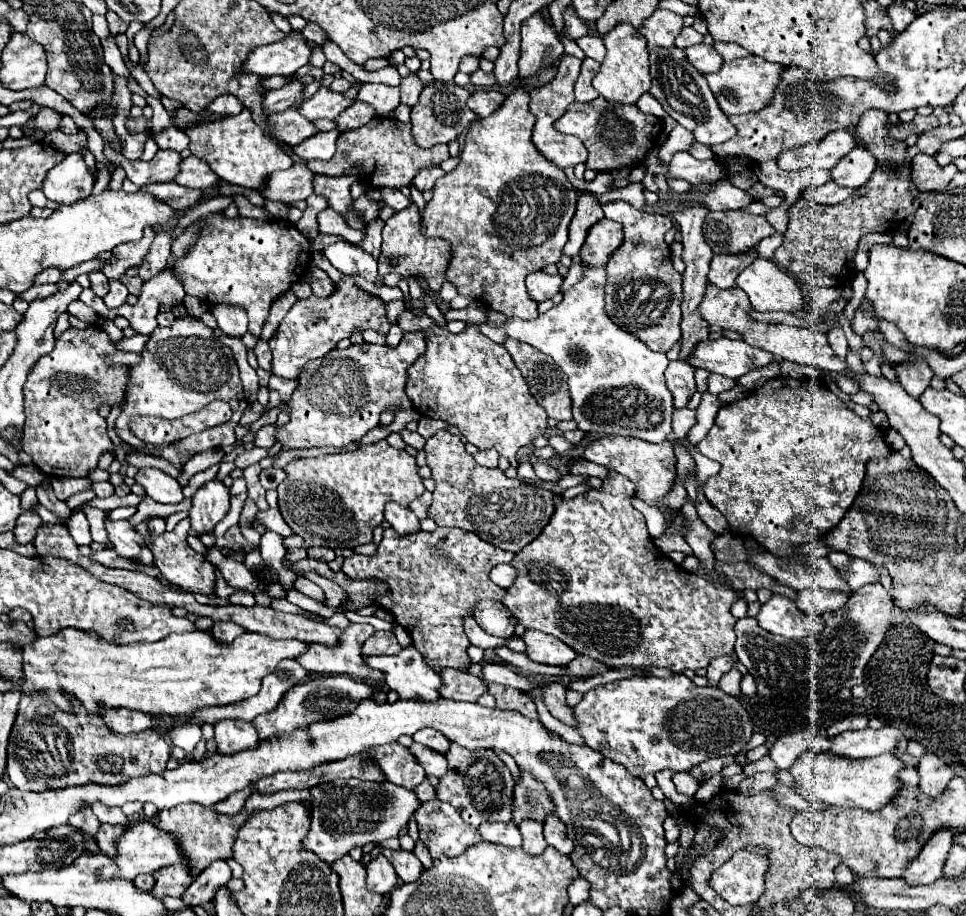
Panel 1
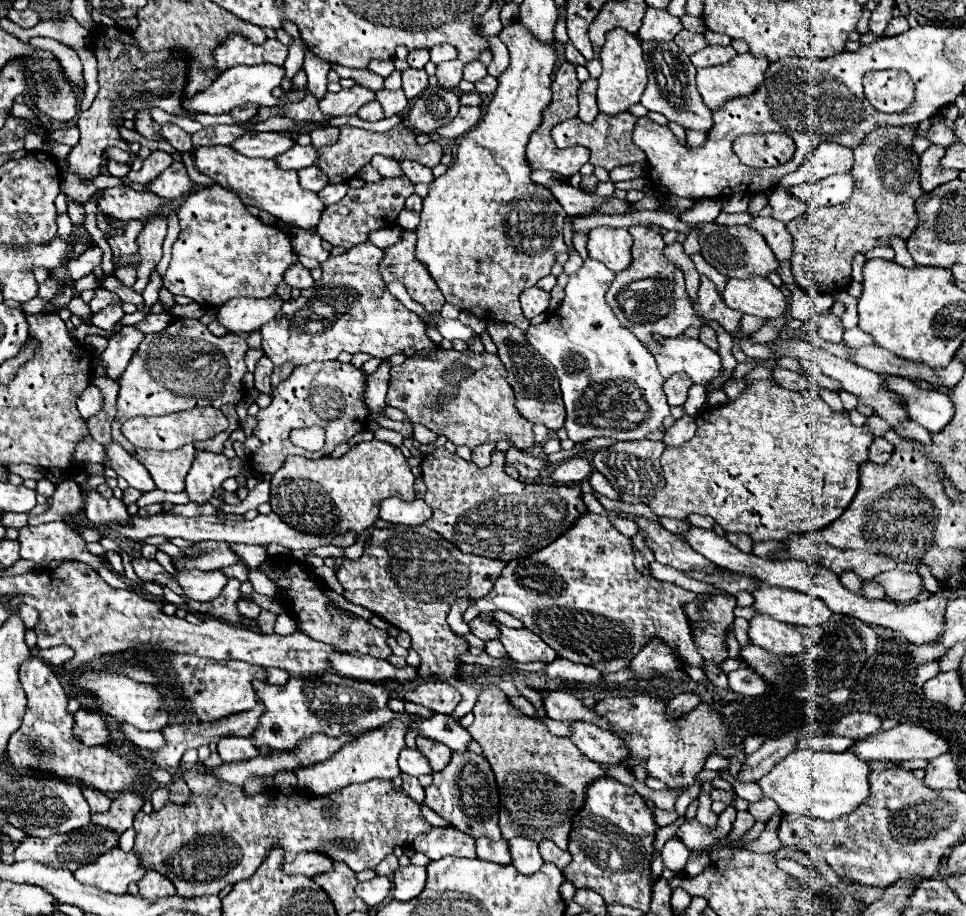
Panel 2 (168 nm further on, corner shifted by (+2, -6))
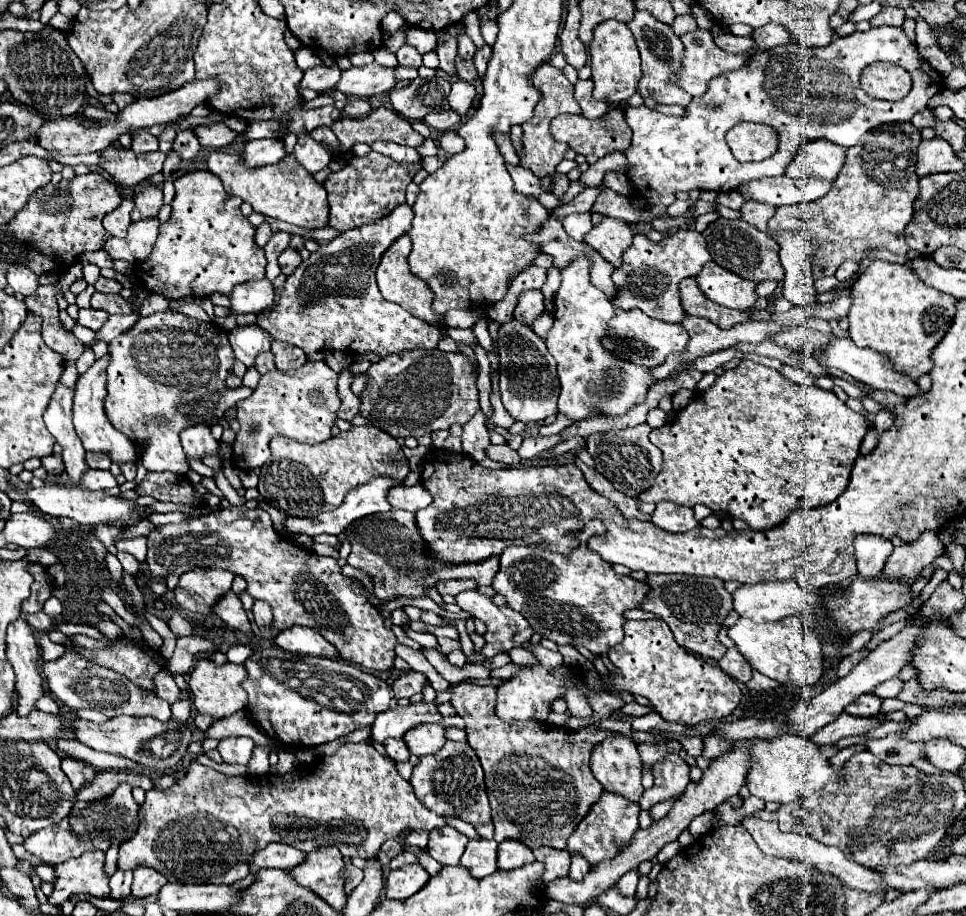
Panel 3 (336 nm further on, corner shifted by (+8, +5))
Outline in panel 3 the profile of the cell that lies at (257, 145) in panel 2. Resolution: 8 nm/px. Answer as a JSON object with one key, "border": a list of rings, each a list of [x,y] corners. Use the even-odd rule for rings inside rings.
{"border":[[[211,123],[211,125],[197,125],[191,127],[191,131],[195,133],[197,141],[201,147],[205,149],[221,149],[227,147],[235,141],[237,133],[233,133],[229,127],[225,127],[223,123]]]}

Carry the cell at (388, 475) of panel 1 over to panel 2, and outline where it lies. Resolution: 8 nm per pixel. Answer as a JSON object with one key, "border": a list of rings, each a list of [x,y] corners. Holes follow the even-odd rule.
{"border":[[[371,440],[361,442],[351,448],[341,458],[319,458],[309,460],[303,456],[289,456],[285,464],[273,474],[271,480],[271,508],[285,524],[297,528],[299,532],[309,532],[315,536],[337,536],[337,532],[357,532],[357,538],[365,532],[365,528],[373,526],[379,518],[379,504],[389,496],[397,496],[401,500],[415,500],[413,490],[413,472],[407,464],[407,458],[401,454],[399,448],[393,448],[387,442]]]}

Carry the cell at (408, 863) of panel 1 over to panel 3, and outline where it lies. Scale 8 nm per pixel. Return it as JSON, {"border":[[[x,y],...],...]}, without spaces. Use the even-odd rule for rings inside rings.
{"border":[[[405,865],[403,869],[391,871],[385,881],[385,895],[389,899],[407,899],[415,895],[423,883],[427,883],[431,875],[421,865]]]}

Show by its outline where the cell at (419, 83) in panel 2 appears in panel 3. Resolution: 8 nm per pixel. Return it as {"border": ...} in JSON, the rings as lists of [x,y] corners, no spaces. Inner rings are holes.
{"border":[[[403,43],[397,51],[397,61],[399,65],[413,65],[413,67],[421,67],[421,55],[415,47]]]}

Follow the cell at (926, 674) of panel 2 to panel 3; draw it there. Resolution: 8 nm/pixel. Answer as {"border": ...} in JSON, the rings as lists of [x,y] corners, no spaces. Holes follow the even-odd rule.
{"border":[[[895,677],[895,679],[889,679],[889,681],[885,681],[885,685],[883,685],[883,687],[875,687],[873,695],[881,697],[881,699],[895,697],[895,695],[899,693],[899,689],[901,689],[901,687],[903,687],[903,681],[899,681],[899,679]]]}

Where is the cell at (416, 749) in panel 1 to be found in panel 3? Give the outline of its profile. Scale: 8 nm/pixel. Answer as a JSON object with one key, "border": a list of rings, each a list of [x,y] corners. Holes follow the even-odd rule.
{"border":[[[391,739],[391,741],[385,741],[383,743],[387,755],[393,759],[393,761],[409,761],[409,749],[407,745],[403,743],[403,739]]]}

